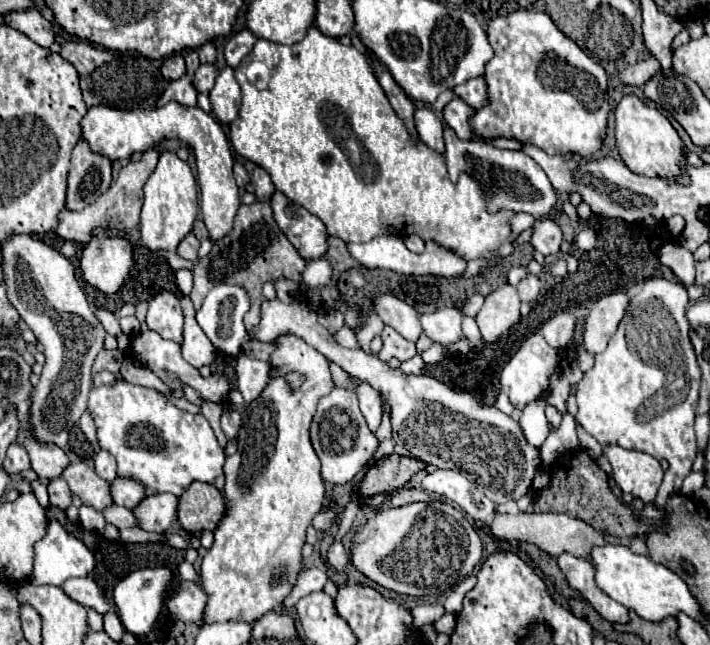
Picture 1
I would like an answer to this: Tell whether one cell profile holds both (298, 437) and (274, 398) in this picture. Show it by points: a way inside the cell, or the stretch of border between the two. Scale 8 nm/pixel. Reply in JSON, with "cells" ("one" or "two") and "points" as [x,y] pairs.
{"cells":"one","points":[[283,416]]}

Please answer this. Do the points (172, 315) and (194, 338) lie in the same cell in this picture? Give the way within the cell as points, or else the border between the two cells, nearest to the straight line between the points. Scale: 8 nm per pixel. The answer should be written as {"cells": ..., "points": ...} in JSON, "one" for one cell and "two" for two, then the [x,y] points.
{"cells":"two","points":[[176,292],[176,296],[179,299],[184,314],[183,342],[181,343],[181,345]]}

